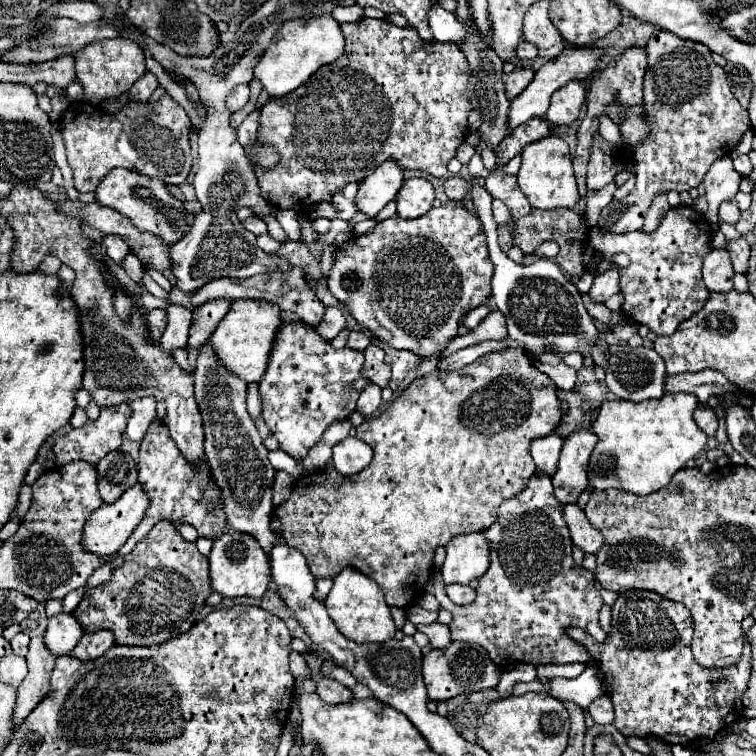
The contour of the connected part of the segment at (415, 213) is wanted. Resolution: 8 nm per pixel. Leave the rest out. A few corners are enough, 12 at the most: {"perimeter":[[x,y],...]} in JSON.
{"perimeter":[[426,178],[402,184],[400,218],[418,218],[432,208],[434,186]]}

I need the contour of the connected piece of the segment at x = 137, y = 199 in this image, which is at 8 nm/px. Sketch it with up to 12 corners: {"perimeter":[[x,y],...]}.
{"perimeter":[[114,168],[98,204],[166,244],[184,238],[194,214],[164,182]]}

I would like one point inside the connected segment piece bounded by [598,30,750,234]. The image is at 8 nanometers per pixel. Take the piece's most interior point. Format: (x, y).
(695, 119)

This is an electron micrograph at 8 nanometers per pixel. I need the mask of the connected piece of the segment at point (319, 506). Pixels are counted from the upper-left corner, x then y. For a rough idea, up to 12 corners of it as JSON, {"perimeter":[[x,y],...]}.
{"perimeter":[[520,350],[414,380],[354,476],[276,508],[314,578],[388,606],[536,470],[556,384]]}

